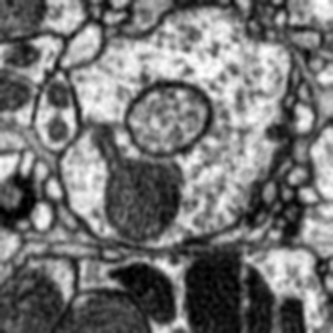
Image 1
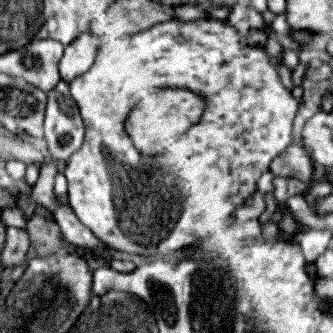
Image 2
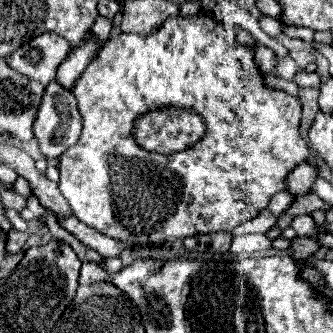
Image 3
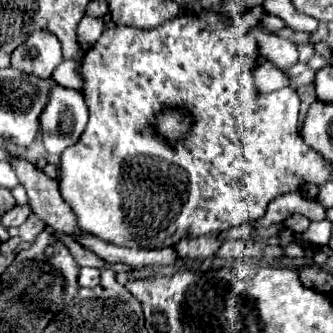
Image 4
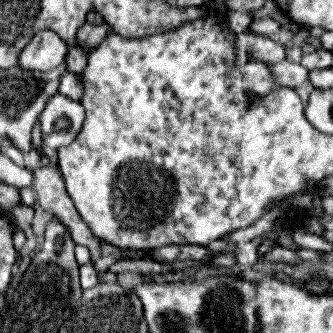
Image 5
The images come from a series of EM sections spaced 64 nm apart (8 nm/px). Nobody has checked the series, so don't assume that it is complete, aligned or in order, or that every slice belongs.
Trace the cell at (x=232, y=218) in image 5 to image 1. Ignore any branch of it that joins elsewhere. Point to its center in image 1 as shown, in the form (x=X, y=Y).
(x=120, y=193)

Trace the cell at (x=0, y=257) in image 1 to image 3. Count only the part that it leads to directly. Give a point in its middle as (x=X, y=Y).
(x=16, y=241)

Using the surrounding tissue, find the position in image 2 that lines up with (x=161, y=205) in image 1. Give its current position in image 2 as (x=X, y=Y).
(x=167, y=212)

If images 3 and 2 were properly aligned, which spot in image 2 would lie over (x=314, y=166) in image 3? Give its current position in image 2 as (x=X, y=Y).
(x=305, y=150)

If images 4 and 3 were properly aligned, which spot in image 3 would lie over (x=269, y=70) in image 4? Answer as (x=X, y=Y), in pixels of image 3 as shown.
(x=266, y=76)

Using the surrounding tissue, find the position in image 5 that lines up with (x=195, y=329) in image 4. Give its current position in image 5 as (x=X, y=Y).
(x=214, y=324)

